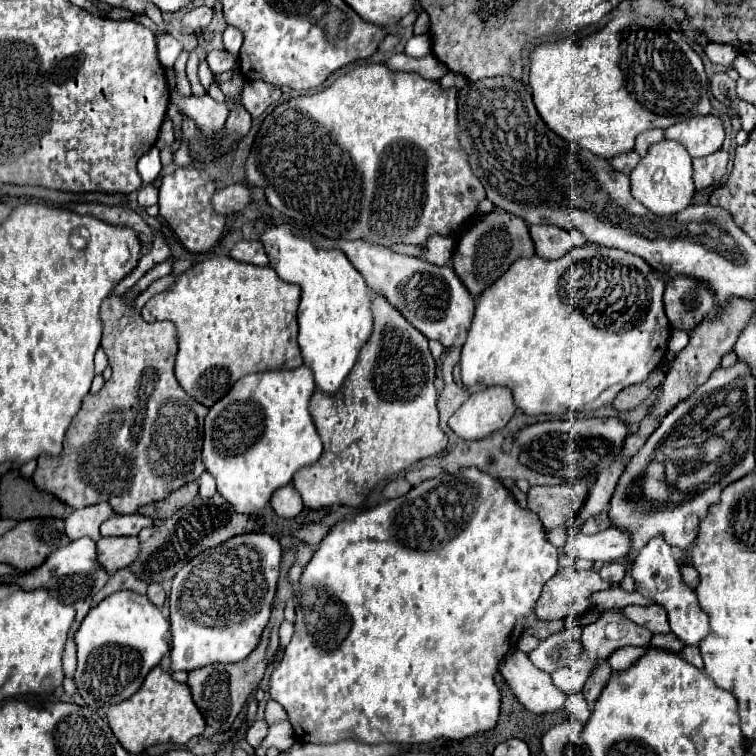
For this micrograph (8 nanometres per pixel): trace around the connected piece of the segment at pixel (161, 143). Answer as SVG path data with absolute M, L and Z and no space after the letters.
M164 120L162 124L162 130L160 130L160 136L158 136L158 142L156 142L156 148L164 148L164 146L170 146L174 142L174 132L172 132L172 120Z

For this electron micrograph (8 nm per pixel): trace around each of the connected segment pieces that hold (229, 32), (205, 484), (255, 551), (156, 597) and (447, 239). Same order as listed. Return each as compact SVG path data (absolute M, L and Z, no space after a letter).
M228 26L228 28L224 30L222 38L224 38L224 48L226 48L228 52L232 52L234 56L238 56L240 46L242 46L242 34L240 34L236 28Z
M208 472L200 476L198 484L200 484L200 498L212 498L216 494L216 482Z
M242 534L228 542L200 552L174 578L170 590L170 622L172 622L172 650L170 668L190 672L212 662L236 664L246 660L260 644L262 632L270 620L276 584L280 578L282 550L270 534Z
M150 584L148 586L148 598L150 598L152 604L162 606L164 600L166 600L166 592L164 592L164 588L160 584Z
M432 236L424 246L422 258L432 264L438 264L438 266L450 264L454 246L456 246L456 242L452 236Z

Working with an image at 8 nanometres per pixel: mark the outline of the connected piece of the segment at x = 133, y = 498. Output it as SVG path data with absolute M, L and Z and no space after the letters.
M126 294L108 296L102 302L100 316L104 320L102 348L112 366L112 378L98 394L88 394L84 398L82 408L66 434L62 454L58 458L40 456L32 480L38 490L56 496L70 508L108 502L116 514L134 514L140 506L164 500L170 492L196 480L204 472L200 452L208 408L190 398L174 376L178 332L172 322L146 322L136 310L134 300L126 300Z

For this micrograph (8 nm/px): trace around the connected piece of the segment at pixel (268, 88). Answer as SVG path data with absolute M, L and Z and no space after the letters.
M248 80L244 84L242 104L254 118L258 118L278 98L280 98L280 88L274 84L268 84L264 80Z

